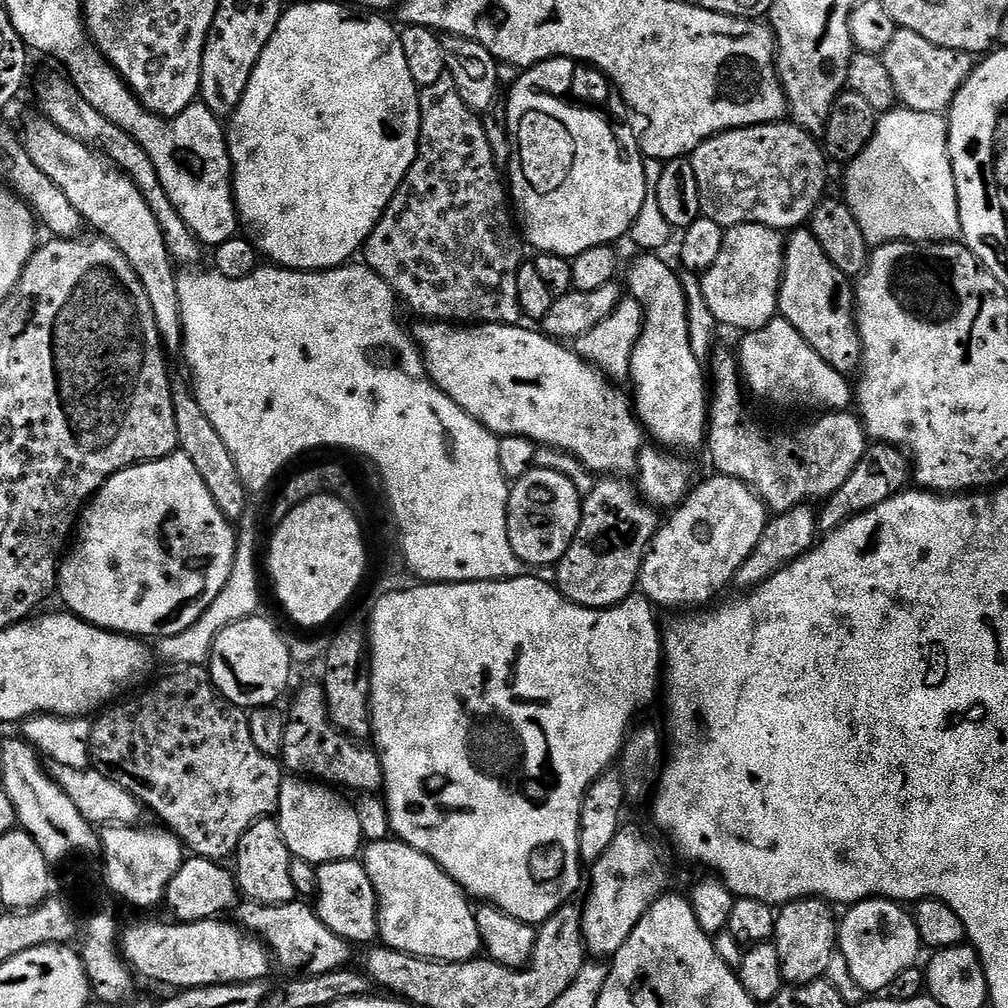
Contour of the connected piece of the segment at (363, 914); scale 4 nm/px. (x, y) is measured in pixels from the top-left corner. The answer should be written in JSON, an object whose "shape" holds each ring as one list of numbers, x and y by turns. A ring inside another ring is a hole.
{"shape":[[356,858,330,861,319,865,316,873,318,890,314,897,314,909,322,922,352,946,371,945,380,934,380,911,374,882,370,882,370,874,366,874,363,863]]}

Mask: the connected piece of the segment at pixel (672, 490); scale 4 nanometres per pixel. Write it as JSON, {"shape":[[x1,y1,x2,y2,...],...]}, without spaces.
{"shape":[[421,324,424,325,415,329,414,335,420,351,424,353,424,363,428,365,433,382,483,428,490,429,500,438,524,436,537,445,570,452,593,474,607,474,612,478,636,476,635,483,641,497,657,509,672,510,684,503,684,497,694,484,692,468,683,460,685,457,665,450,656,442,650,442,650,436,636,414,633,397,615,388,612,385,615,383,579,352,557,342,543,331,531,332,525,326,515,324]]}

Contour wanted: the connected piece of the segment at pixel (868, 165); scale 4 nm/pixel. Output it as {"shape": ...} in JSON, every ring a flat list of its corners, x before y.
{"shape":[[897,106,891,112,885,112,877,119,874,138,854,159,847,161,848,173,844,176,843,201,848,204,854,214,854,219,861,227,862,234,865,235,865,242,869,246,879,246,881,244,893,244,896,240,913,240,915,244,942,244,945,242,956,242,961,239,960,235,960,211,958,210,958,194,954,186,954,170,952,169,952,159,948,149,948,122,939,112,915,112,903,106]]}

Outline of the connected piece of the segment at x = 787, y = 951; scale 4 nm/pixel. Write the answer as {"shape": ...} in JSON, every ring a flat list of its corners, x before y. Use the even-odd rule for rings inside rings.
{"shape":[[816,897,792,900,777,911,772,943,778,950,782,976,787,985,809,984,821,979,831,969,838,944,838,922,831,911,833,909,827,901]]}

